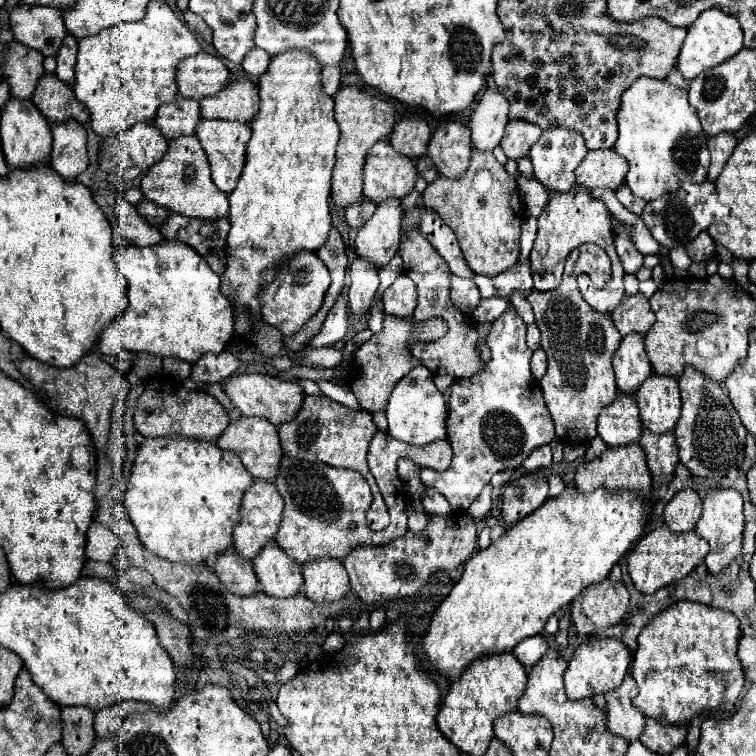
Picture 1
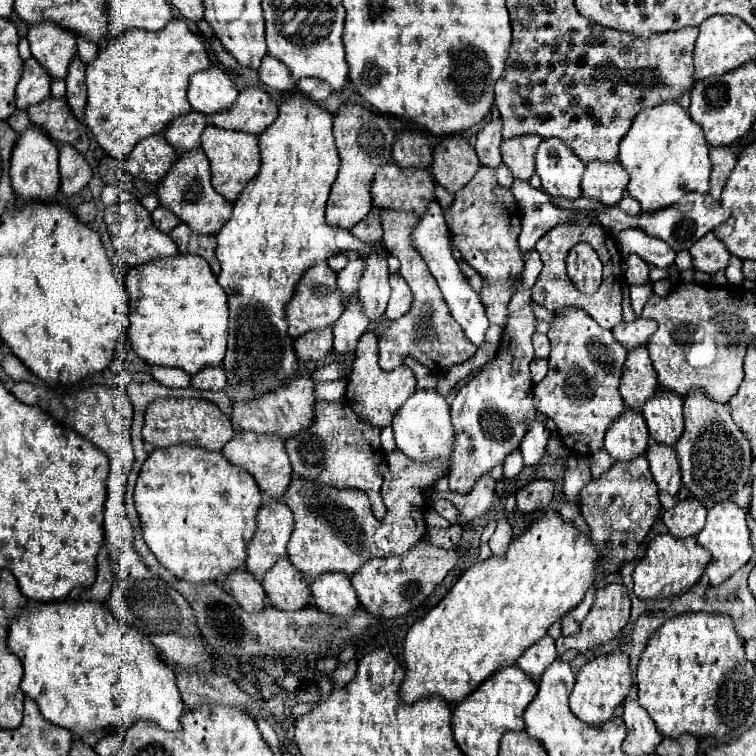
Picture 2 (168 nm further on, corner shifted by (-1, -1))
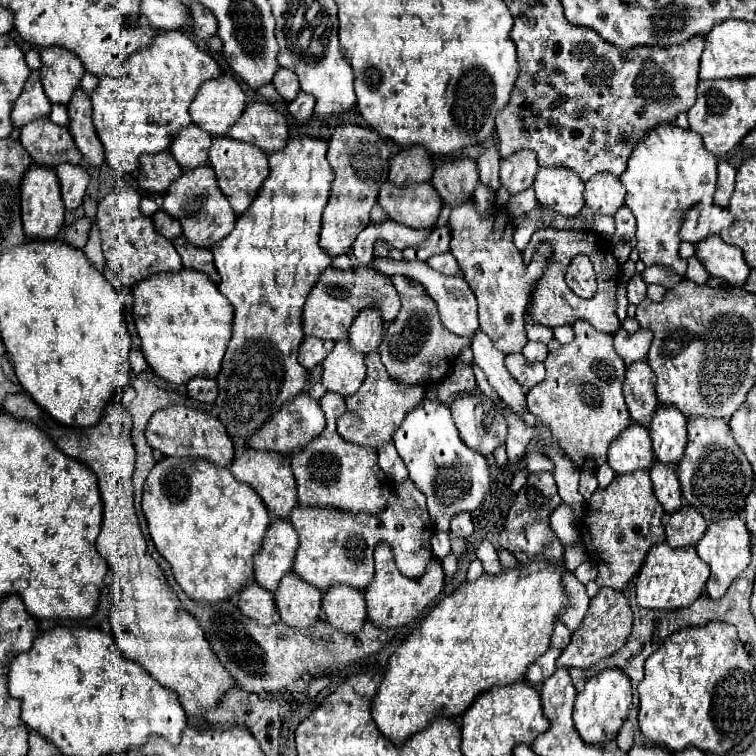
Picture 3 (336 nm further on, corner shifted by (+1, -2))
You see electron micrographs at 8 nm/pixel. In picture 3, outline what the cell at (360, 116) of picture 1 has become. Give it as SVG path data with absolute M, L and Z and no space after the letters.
M341 123L333 129L333 135L329 139L327 161L335 171L335 181L331 183L331 197L323 211L323 229L319 241L321 247L331 257L347 253L355 237L369 225L371 207L377 201L381 185L387 181L389 157L391 157L391 143L371 127Z

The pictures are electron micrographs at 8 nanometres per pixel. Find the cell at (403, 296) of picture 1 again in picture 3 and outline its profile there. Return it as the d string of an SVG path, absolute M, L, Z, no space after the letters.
M327 267L319 275L319 281L315 283L315 287L311 289L305 301L303 315L301 315L303 333L319 337L319 339L331 339L331 341L347 339L347 329L351 327L353 319L359 315L363 307L369 307L371 303L377 303L381 307L383 319L387 323L397 317L401 303L389 277L381 275L373 267L355 267L349 271Z

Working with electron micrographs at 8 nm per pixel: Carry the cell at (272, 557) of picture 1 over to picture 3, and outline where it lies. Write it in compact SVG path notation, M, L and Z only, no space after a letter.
M289 571L275 589L279 617L289 627L309 627L321 613L321 591Z

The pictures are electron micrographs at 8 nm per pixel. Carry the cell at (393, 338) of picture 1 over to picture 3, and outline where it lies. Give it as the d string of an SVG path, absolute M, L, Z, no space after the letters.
M371 351L371 355L365 355L365 365L367 365L367 377L359 391L351 397L347 397L347 411L343 417L337 419L337 431L343 439L359 445L369 445L369 447L383 447L385 443L391 441L395 429L401 425L403 417L425 397L423 385L409 387L407 383L395 383L389 375L387 369L381 363L379 351Z

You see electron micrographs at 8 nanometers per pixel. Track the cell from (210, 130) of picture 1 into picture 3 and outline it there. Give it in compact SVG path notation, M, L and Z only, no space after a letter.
M213 137L211 139L211 151L209 151L209 163L217 175L217 183L223 191L223 195L229 199L231 207L241 215L257 195L263 179L269 175L269 163L265 151L261 151L255 145L235 141L231 137Z

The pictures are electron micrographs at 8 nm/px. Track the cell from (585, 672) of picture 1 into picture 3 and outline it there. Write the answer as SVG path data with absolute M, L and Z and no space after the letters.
M617 667L603 669L601 673L587 679L583 691L577 693L573 707L573 721L583 741L603 745L605 741L613 739L619 733L623 719L629 713L629 707L631 707L631 681L627 679L627 675L623 675L623 671Z

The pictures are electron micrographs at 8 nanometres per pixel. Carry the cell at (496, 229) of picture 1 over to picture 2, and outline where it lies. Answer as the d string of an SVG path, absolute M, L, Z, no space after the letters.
M481 166L473 180L455 194L455 202L445 212L445 220L451 232L453 246L461 252L461 258L471 264L483 278L483 288L479 298L485 306L491 324L507 326L507 304L511 300L511 286L523 272L523 256L517 244L521 232L521 210L511 194L511 190L501 188L495 178L495 170Z

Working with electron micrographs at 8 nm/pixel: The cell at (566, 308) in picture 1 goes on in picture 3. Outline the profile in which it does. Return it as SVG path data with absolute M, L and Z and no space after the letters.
M583 319L573 323L573 331L575 331L575 339L569 345L561 345L559 349L549 351L545 359L547 377L543 379L543 383L539 383L535 389L527 393L527 405L529 405L529 413L533 413L541 425L551 427L553 437L567 453L567 457L571 457L577 469L597 471L607 461L607 447L611 445L611 441L631 423L623 399L623 389L621 389L625 379L625 363L623 359L619 359L619 355L613 349L611 343L613 335L595 331L595 327L591 327Z

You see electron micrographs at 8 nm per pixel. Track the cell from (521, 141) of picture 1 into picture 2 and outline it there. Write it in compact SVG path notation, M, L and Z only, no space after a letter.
M521 136L511 138L509 142L503 142L501 154L503 164L511 170L513 178L517 180L529 180L535 172L535 152L541 144L541 138L537 136Z

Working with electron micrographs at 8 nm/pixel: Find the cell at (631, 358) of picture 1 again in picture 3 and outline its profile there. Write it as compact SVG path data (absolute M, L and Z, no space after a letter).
M639 361L627 367L625 381L623 381L623 395L631 419L647 427L651 415L659 405L655 395L655 375L647 365L647 361Z

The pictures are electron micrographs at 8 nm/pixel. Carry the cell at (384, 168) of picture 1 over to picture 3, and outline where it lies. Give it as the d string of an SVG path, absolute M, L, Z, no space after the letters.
M385 181L379 191L377 203L393 221L417 229L435 225L443 205L437 189L429 181L405 187L397 187L395 183Z

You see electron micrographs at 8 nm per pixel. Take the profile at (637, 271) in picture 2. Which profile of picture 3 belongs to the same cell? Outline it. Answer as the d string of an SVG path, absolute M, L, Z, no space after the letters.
M637 273L633 275L629 281L627 281L627 299L629 303L641 303L645 299L645 293L647 293L647 285L643 281L643 277Z

